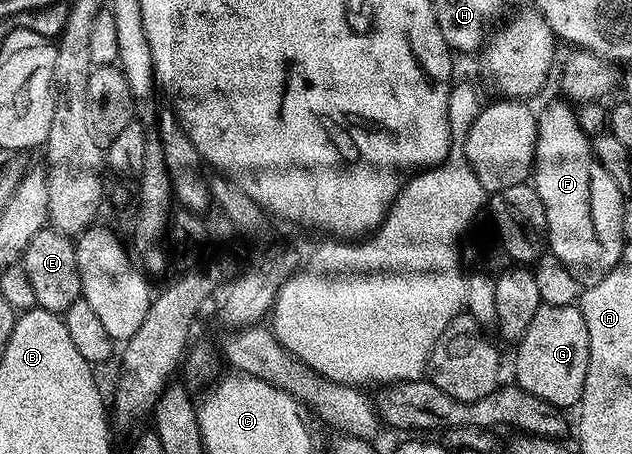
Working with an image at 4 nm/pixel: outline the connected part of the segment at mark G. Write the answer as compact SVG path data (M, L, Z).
M541 305L535 312L535 320L531 320L531 328L527 328L521 341L516 343L515 350L517 350L516 385L524 388L531 396L537 396L539 400L545 400L547 404L558 408L576 407L580 403L589 367L589 337L587 336L587 320L583 320L580 309L576 305Z

